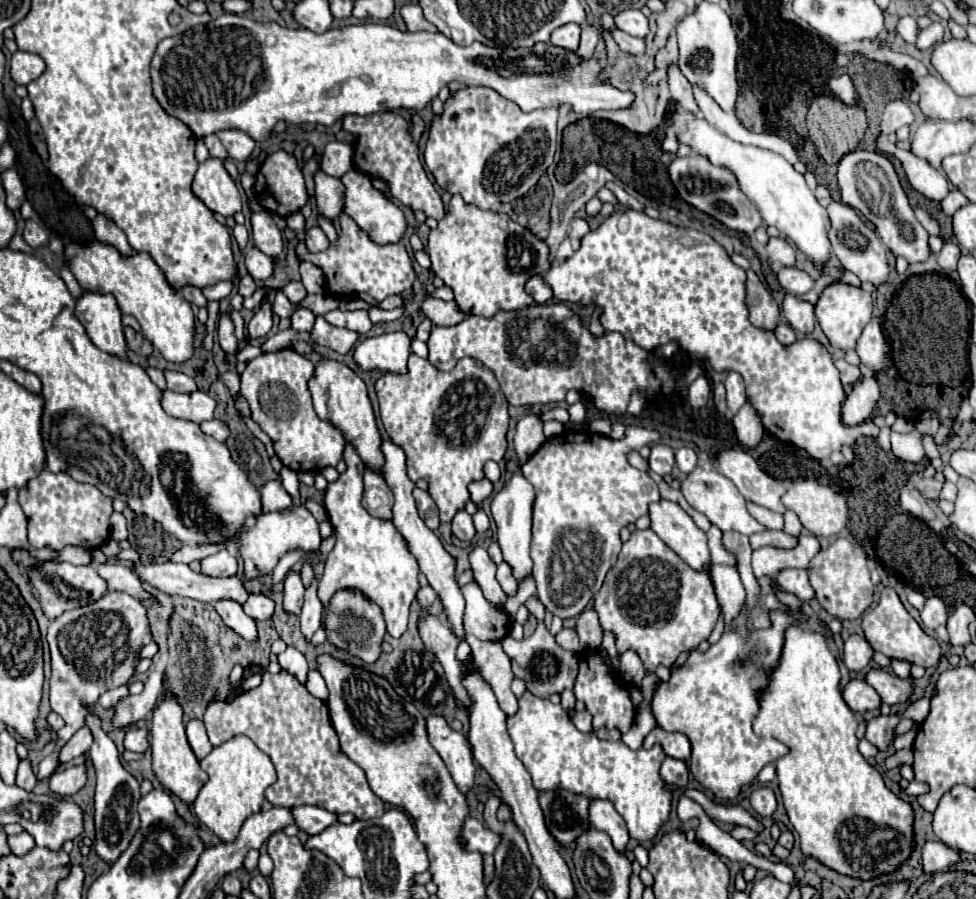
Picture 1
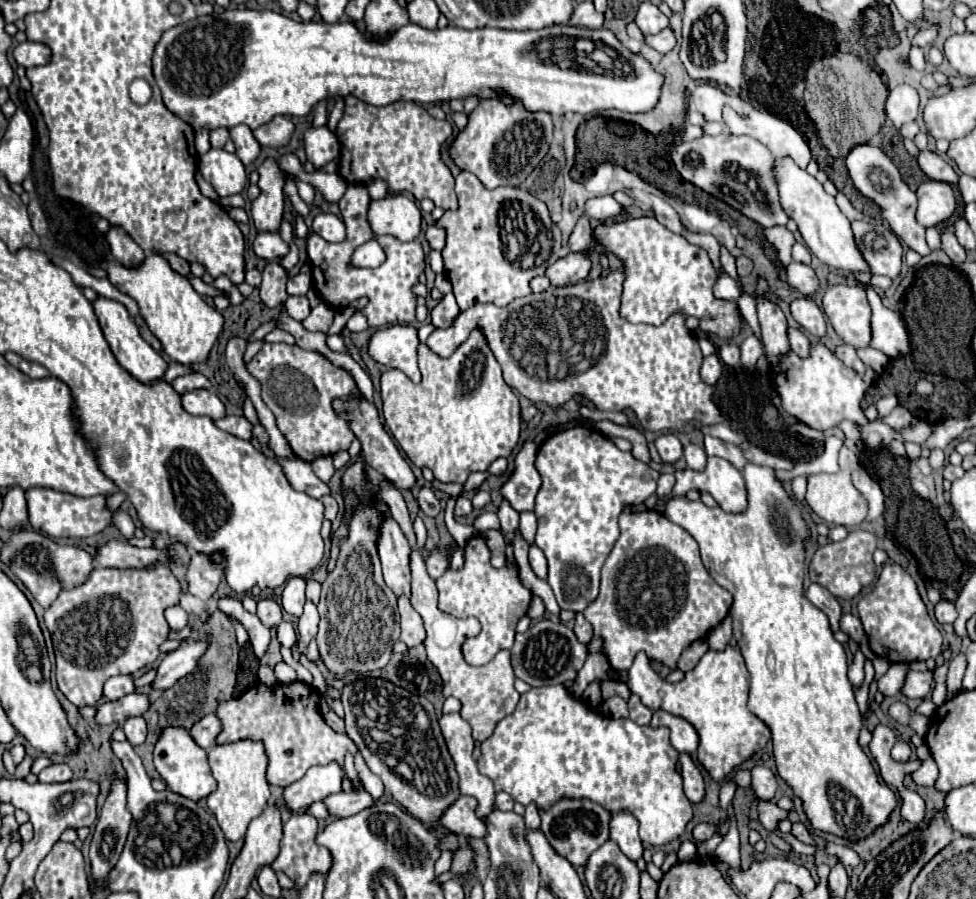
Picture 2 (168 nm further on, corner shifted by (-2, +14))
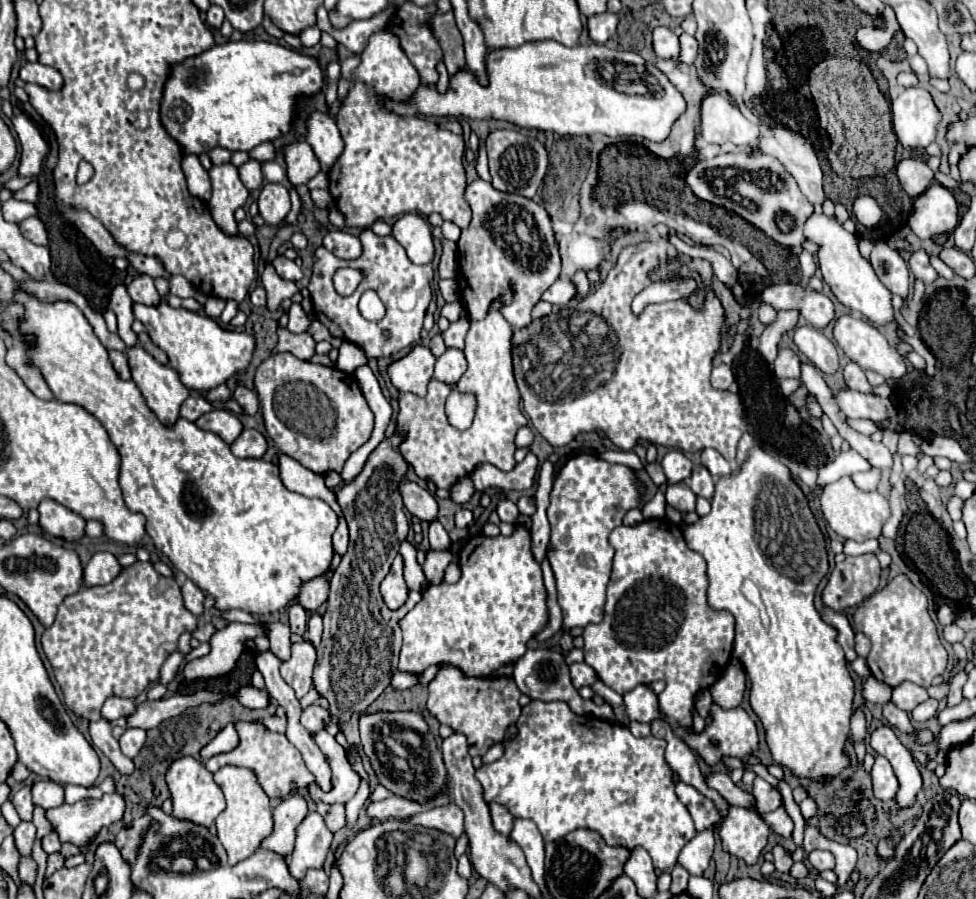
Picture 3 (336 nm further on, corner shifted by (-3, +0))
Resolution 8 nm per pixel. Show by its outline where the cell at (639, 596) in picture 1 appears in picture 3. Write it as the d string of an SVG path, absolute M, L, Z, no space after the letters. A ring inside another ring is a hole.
M644 520L634 526L618 526L610 534L610 544L616 554L608 584L606 614L600 624L584 628L586 662L596 670L598 678L618 694L626 694L638 684L664 680L666 688L660 694L662 714L670 726L692 726L690 710L694 706L694 694L702 688L710 688L728 666L734 640L734 616L726 610L714 610L708 604L706 560L686 546L684 536L674 522Z

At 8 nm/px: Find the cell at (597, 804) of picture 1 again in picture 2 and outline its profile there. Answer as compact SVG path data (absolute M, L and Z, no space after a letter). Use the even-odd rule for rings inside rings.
M629 812L613 814L611 840L617 842L621 852L633 862L637 862L643 856L643 844L637 830L639 830L639 822L635 820L635 816L629 816Z

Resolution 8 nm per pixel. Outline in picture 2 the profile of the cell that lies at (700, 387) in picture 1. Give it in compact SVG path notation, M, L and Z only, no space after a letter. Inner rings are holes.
M711 354L703 360L703 366L701 366L701 378L707 382L707 384L715 384L723 374L723 362L717 354Z

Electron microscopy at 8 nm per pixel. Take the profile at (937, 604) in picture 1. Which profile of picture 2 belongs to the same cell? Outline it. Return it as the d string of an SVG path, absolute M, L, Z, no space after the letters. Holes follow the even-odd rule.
M941 600L937 606L935 606L935 618L941 622L941 624L953 624L955 618L957 618L957 610L951 602L947 600Z

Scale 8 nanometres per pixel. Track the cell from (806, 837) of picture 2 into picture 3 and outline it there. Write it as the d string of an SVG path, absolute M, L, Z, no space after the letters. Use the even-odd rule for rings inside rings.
M812 850L810 852L810 862L812 866L822 872L822 870L832 870L834 868L834 856L828 850Z

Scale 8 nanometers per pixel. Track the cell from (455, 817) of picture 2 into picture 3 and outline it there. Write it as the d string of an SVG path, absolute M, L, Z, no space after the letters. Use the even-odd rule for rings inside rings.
M456 804L436 806L434 810L426 810L422 814L416 814L410 818L412 824L420 824L424 828L436 828L440 832L450 834L452 838L460 838L464 832L464 814Z

